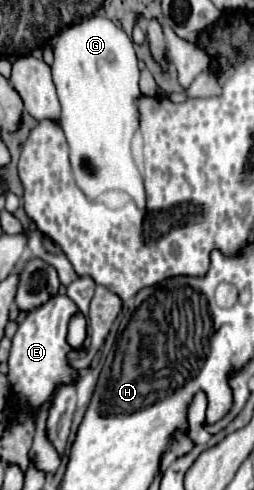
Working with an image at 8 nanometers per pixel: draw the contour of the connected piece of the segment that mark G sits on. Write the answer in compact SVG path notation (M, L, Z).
M85 18L58 36L52 78L62 104L60 124L70 146L70 162L80 190L90 200L96 200L102 192L120 190L142 204L142 174L130 154L130 138L138 124L136 100L140 96L140 72L132 40L106 18Z

